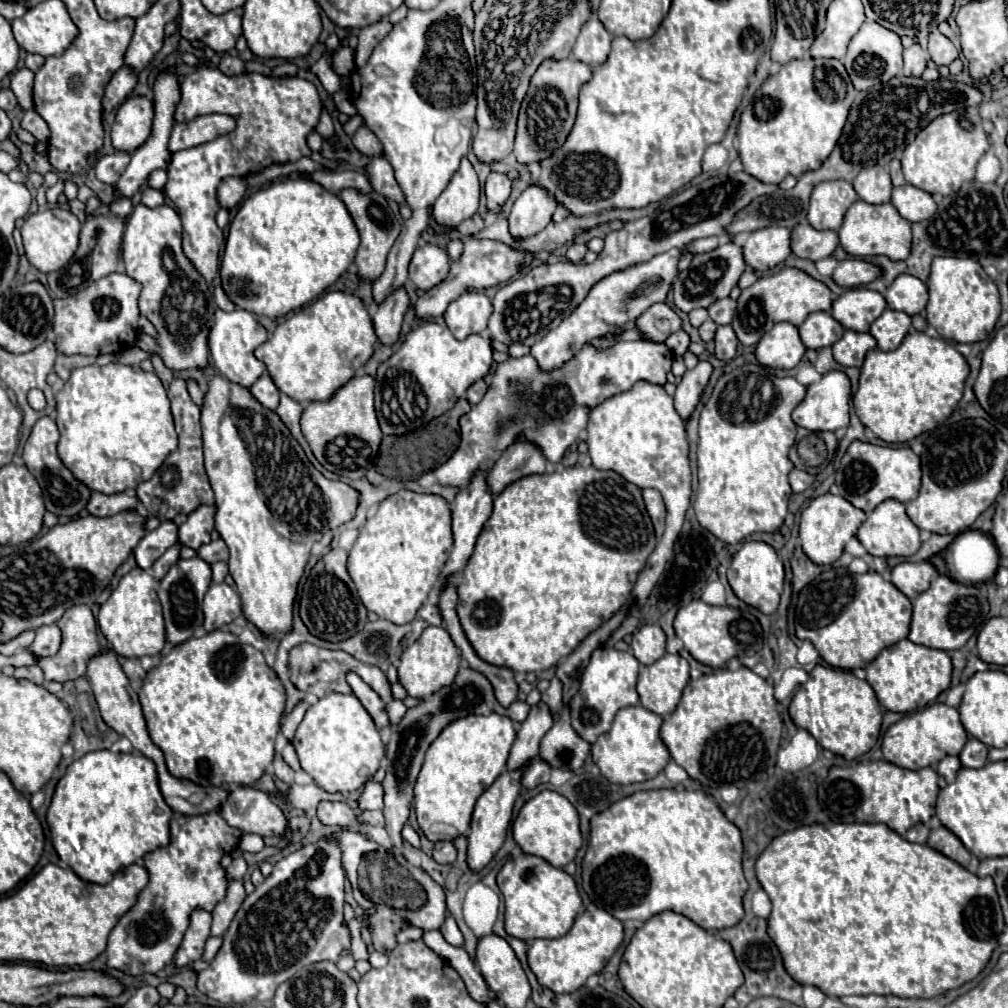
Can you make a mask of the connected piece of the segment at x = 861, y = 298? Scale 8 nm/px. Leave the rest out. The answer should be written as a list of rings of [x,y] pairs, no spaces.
[[[850,288],[832,304],[832,316],[850,330],[868,332],[870,324],[886,310],[886,300],[880,292],[868,288]]]

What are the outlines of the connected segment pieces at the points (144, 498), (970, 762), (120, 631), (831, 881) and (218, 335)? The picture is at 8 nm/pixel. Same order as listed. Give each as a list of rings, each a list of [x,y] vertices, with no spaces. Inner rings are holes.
[[[174,380],[168,388],[168,398],[172,402],[174,424],[178,432],[178,448],[164,460],[164,464],[154,472],[154,476],[146,482],[140,482],[136,488],[138,500],[144,504],[148,514],[160,520],[172,520],[176,514],[190,514],[198,506],[214,506],[214,494],[204,470],[202,458],[202,430],[200,430],[200,408],[192,402],[186,382]]]
[[[970,738],[964,746],[964,750],[960,752],[960,760],[962,760],[962,766],[966,766],[966,768],[982,768],[988,762],[986,744],[982,744],[976,738]]]
[[[134,568],[118,582],[112,596],[100,606],[98,624],[104,638],[116,650],[116,654],[124,658],[140,658],[158,654],[164,648],[164,618],[156,590],[158,580],[146,570]]]
[[[828,822],[828,824],[810,824],[810,826],[800,826],[796,830],[784,832],[776,836],[768,848],[760,854],[756,860],[756,876],[766,894],[772,900],[772,914],[768,918],[768,934],[776,942],[782,958],[784,958],[784,968],[796,982],[800,984],[810,984],[820,988],[826,996],[866,996],[866,994],[880,994],[880,996],[900,996],[900,998],[934,998],[946,990],[958,988],[972,978],[976,978],[984,966],[988,964],[994,948],[998,946],[998,936],[1004,930],[1004,918],[1002,918],[1002,908],[998,902],[996,886],[994,880],[988,878],[978,878],[976,874],[968,872],[964,866],[958,862],[950,860],[948,856],[940,854],[938,850],[926,846],[926,844],[912,844],[898,836],[894,830],[890,830],[886,824],[842,824],[842,822]]]
[[[242,308],[234,310],[234,312],[216,310],[214,328],[210,330],[210,352],[212,352],[212,360],[214,360],[216,370],[220,374],[224,374],[228,380],[250,388],[260,378],[260,374],[266,370],[266,364],[254,356],[254,350],[262,342],[266,342],[266,338],[268,338],[266,328],[256,322],[252,312],[242,310]]]

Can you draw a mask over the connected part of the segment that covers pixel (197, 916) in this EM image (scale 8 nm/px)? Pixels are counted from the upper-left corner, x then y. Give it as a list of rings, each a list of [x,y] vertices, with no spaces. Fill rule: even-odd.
[[[204,910],[192,912],[190,928],[186,930],[184,940],[174,956],[176,968],[186,968],[186,966],[190,966],[190,962],[200,960],[202,950],[204,950],[204,942],[210,936],[210,924],[212,924],[212,916],[208,912],[204,912]]]

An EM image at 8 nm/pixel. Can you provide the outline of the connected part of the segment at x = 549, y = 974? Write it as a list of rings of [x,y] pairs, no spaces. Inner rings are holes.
[[[596,910],[594,914],[582,912],[568,934],[554,940],[532,940],[528,948],[528,964],[542,986],[548,986],[558,994],[576,992],[592,974],[598,974],[606,966],[622,940],[624,928],[618,918],[606,910]]]

